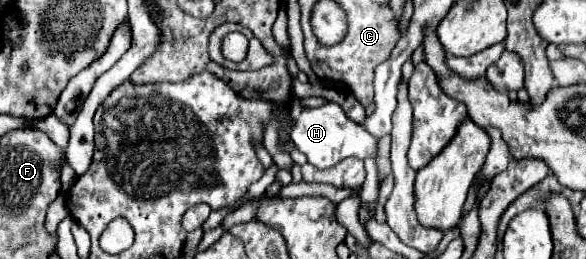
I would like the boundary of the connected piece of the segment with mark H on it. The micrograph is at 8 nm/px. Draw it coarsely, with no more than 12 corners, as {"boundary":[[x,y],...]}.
{"boundary":[[331,101],[303,109],[291,141],[317,169],[377,155],[375,137]]}

